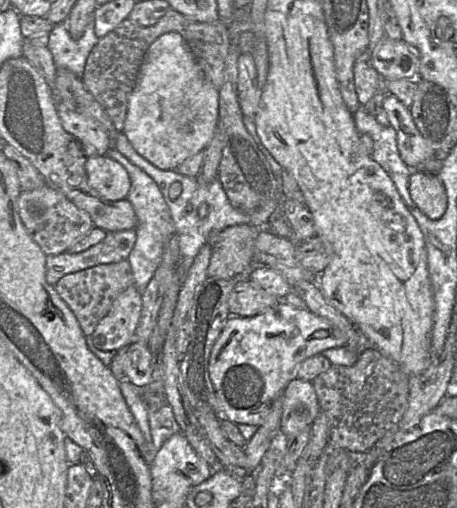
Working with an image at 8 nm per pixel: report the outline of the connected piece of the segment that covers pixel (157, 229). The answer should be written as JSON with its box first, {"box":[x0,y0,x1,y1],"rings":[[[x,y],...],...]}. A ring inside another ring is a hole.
{"box":[106,147,175,292],"rings":[[[111,147],[106,155],[119,162],[131,180],[126,199],[132,204],[137,216],[135,227],[137,240],[127,260],[133,273],[134,286],[142,292],[154,276],[169,238],[175,234],[173,219],[159,186],[145,171],[130,162],[114,147]]]}

